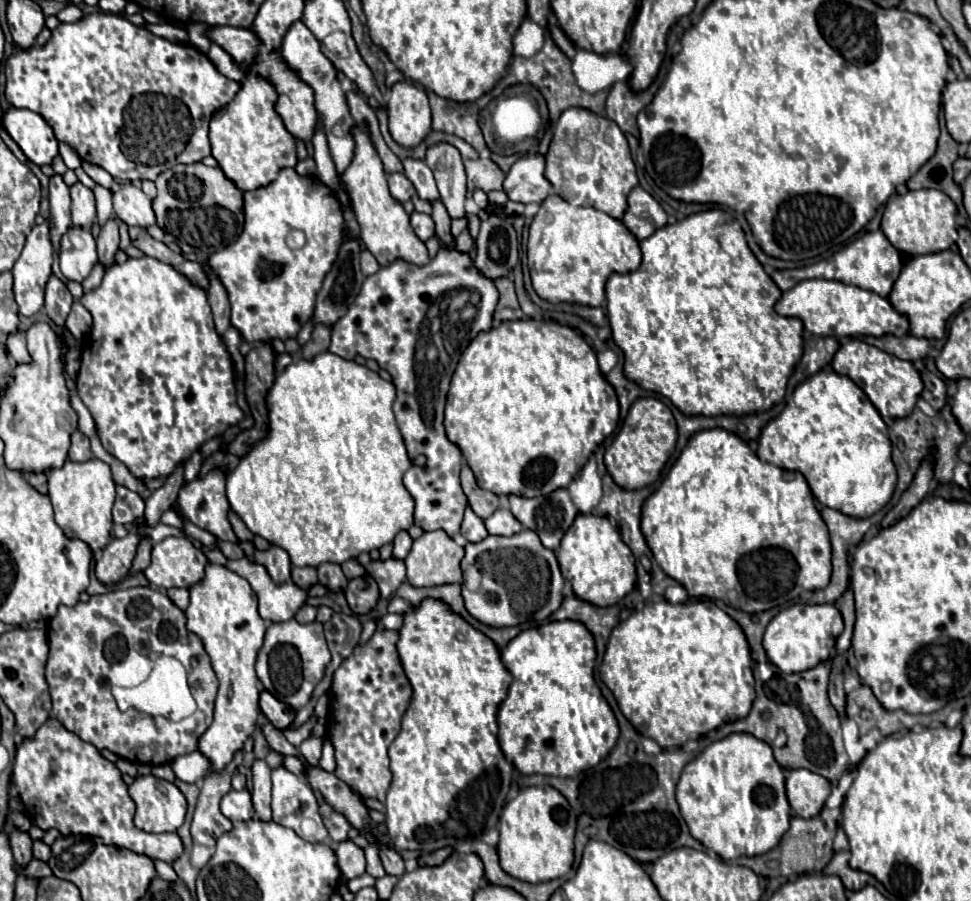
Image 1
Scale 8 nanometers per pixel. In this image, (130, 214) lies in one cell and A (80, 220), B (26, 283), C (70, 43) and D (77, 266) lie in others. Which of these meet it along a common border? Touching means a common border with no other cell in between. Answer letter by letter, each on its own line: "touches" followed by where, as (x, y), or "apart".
A: apart
B: apart
C: touches (131, 181)
D: apart

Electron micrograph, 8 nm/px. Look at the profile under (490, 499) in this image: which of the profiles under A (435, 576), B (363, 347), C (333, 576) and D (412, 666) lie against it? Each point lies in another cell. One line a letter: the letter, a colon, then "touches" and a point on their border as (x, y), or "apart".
A: apart
B: touches (461, 485)
C: apart
D: apart

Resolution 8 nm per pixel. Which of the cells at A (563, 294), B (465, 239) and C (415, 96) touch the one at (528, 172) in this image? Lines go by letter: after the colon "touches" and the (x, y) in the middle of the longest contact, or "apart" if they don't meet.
A: touches (546, 196)
B: apart
C: apart

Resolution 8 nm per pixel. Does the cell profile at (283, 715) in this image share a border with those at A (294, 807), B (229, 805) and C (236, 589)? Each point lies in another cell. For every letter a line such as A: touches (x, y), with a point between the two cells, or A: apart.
A: apart
B: apart
C: touches (258, 701)

